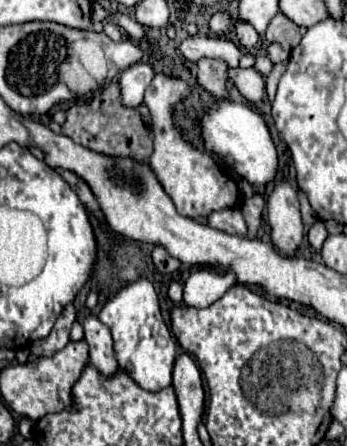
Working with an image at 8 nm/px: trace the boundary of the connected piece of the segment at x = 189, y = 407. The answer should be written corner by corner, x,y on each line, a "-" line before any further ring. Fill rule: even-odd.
182,353
174,365
174,383
172,383
178,399
178,409
184,425
198,425
204,411
204,389
202,377
188,353

